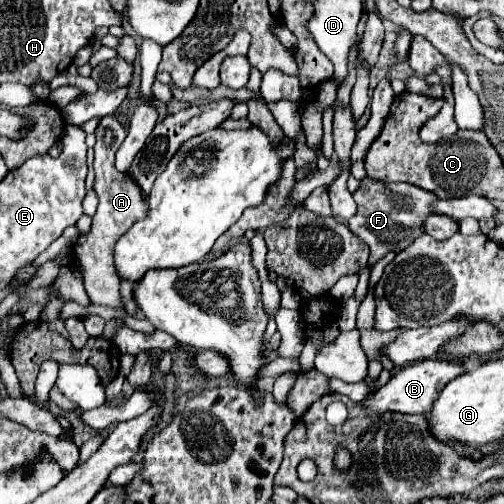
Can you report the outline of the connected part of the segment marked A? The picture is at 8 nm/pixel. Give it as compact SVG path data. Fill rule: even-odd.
M101 117L99 125L95 129L95 161L93 161L93 171L95 171L95 193L99 199L97 211L93 215L93 227L87 235L79 237L75 243L75 257L77 265L83 273L83 283L85 289L91 297L93 305L105 305L105 307L117 307L125 309L121 295L119 295L119 275L115 271L113 263L113 249L117 239L135 223L147 217L147 197L143 195L139 183L129 175L129 173L119 173L115 169L115 151L125 139L125 129L123 125L113 117Z

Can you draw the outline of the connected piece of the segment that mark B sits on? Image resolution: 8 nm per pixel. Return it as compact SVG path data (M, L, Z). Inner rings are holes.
M423 359L409 367L403 367L391 379L375 393L375 397L365 399L363 405L367 407L367 413L385 413L385 411L397 411L397 413L429 413L431 405L437 401L441 389L453 381L455 377L463 375L467 369L461 361L445 361L445 359Z

